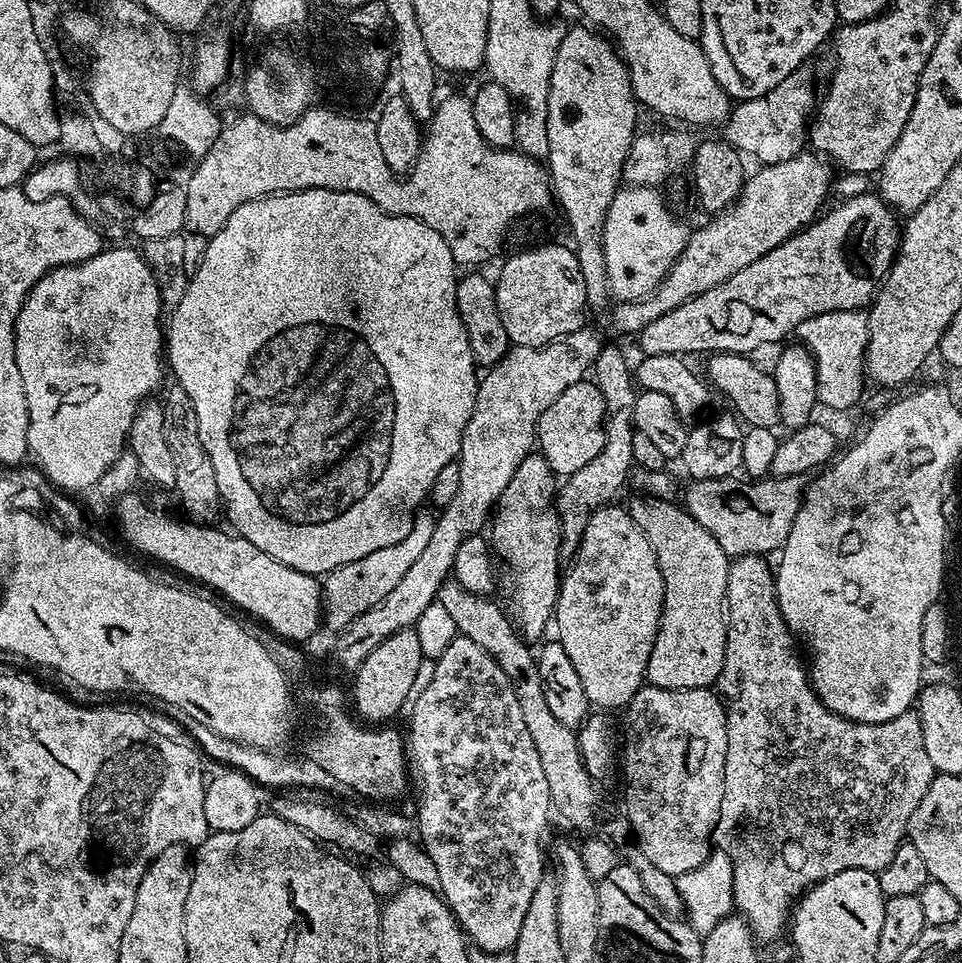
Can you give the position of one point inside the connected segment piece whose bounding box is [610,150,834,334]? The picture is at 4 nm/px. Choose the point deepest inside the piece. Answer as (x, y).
(779, 199)

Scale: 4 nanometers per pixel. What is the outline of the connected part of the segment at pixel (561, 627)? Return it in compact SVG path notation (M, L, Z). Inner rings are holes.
M605 506L592 514L590 522L586 526L586 530L582 534L582 542L580 548L575 554L572 569L563 573L560 582L560 597L556 600L556 614L554 617L554 632L558 637L560 644L566 650L570 662L574 662L574 670L578 670L578 679L582 681L582 690L586 690L586 698L589 705L598 707L600 710L608 710L604 708L617 708L623 710L634 698L634 694L638 694L638 690L645 687L646 677L648 675L648 663L650 662L650 654L652 647L656 641L656 635L660 629L660 615L664 609L664 583L662 582L662 570L658 570L658 558L654 554L654 550L650 546L650 542L646 538L646 534L642 534L642 530L633 522L632 516L629 514L627 507Z

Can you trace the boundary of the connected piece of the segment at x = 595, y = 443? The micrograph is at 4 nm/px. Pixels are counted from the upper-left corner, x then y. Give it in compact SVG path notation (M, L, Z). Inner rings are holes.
M591 379L580 380L568 387L557 400L550 405L536 427L536 443L540 455L546 458L550 470L557 477L567 478L574 475L582 466L598 458L604 445L604 411L606 402L602 398L602 390L592 383Z

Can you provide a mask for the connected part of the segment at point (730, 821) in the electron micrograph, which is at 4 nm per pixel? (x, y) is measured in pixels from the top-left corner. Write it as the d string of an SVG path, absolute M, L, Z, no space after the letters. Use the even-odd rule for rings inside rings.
M760 554L737 556L728 565L728 599L726 615L728 617L728 637L726 638L726 658L720 671L718 692L728 710L728 753L726 754L726 774L724 775L724 793L722 794L722 810L716 823L714 844L730 858L734 870L734 898L732 903L748 924L757 941L776 940L785 935L790 924L790 913L808 889L820 884L834 874L842 874L842 870L866 870L879 873L894 858L894 854L905 843L908 823L918 810L922 798L926 798L926 790L930 790L932 779L938 775L930 762L930 754L926 754L926 742L922 736L922 722L915 711L898 714L890 722L881 724L855 724L845 716L834 714L820 701L812 688L809 669L800 661L801 649L782 614L780 604L776 600L776 582L774 568L767 564Z

